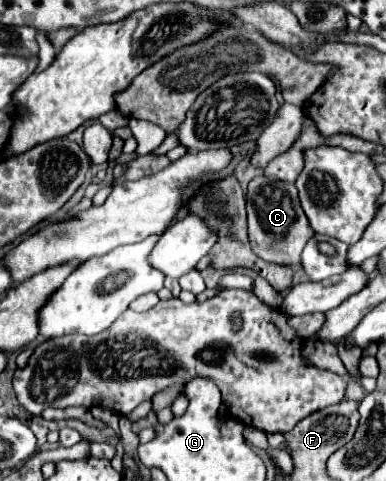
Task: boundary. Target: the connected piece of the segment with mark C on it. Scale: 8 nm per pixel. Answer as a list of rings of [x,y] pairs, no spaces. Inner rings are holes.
[[[255,176],[247,186],[247,222],[253,252],[275,264],[299,266],[299,254],[307,240],[315,234],[301,210],[295,184],[271,180],[267,176]]]

